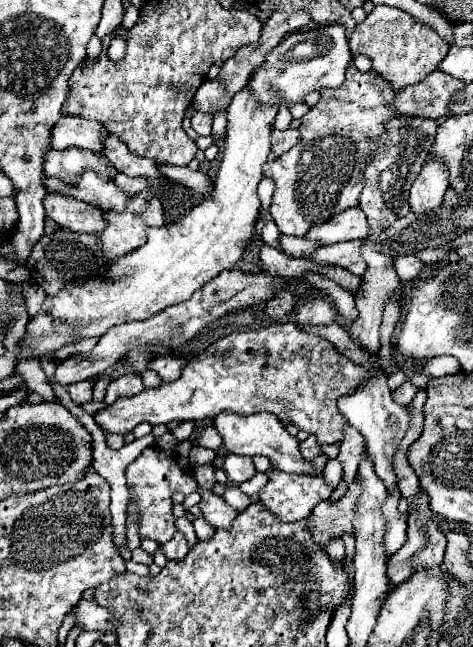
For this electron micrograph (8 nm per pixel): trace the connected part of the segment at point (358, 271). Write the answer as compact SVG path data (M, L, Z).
M362 239L326 245L326 247L320 247L312 257L306 257L306 259L318 261L318 263L334 263L334 265L348 269L354 275L364 275L368 269L368 263L360 257L360 247L362 247Z

